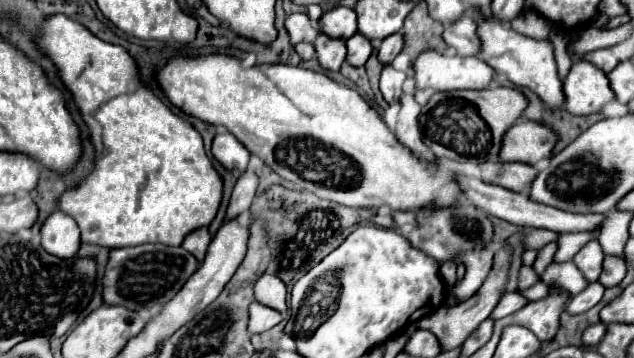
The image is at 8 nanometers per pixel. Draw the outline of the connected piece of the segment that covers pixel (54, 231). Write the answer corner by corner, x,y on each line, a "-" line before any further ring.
60,210
48,216
42,224
42,248
58,258
74,260
80,250
80,228
78,224
62,214

